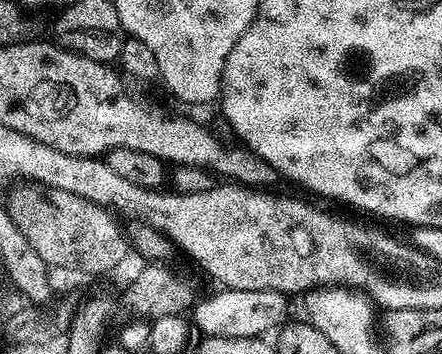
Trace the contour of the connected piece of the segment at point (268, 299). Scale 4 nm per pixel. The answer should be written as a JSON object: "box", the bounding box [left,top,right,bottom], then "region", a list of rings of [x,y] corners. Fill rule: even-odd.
{"box":[191,290,290,338],"region":[[[227,290],[216,291],[210,298],[196,303],[191,311],[191,322],[207,338],[260,338],[276,331],[290,321],[290,299],[283,292],[274,290]]]}

